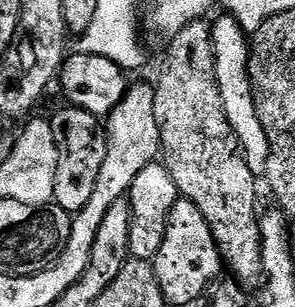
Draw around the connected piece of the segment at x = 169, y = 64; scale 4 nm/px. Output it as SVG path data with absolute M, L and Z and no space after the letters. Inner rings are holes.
M201 19L192 21L186 27L182 27L176 33L171 34L168 50L164 53L164 62L160 65L160 78L154 81L156 94L154 95L154 115L158 119L158 131L160 132L160 148L162 150L162 163L170 171L170 175L174 179L176 186L180 188L180 197L183 200L194 203L194 207L198 207L198 211L202 211L202 215L206 215L206 223L210 223L210 231L216 240L216 246L220 253L221 262L229 271L231 276L245 288L254 289L258 283L263 280L263 257L260 238L260 225L258 222L258 212L256 213L256 185L258 179L250 171L250 167L246 163L244 154L240 152L240 144L234 135L234 127L230 127L230 119L226 119L226 107L222 103L222 91L218 91L218 79L216 78L216 56L214 55L214 47L212 46L212 27L207 20Z

